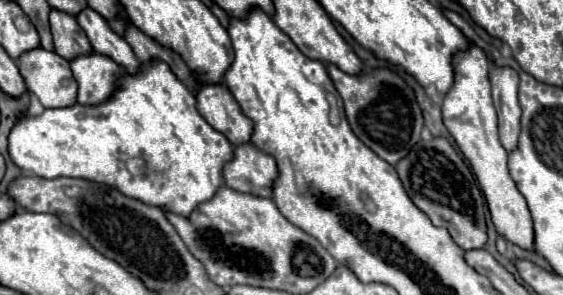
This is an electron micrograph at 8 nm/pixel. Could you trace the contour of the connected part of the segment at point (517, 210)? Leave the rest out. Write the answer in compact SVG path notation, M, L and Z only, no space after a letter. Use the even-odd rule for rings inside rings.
M471 45L469 51L457 53L453 57L453 63L455 63L455 83L443 99L445 127L449 129L451 137L455 139L465 159L471 163L471 169L481 185L497 233L503 239L511 241L513 245L525 251L533 251L535 233L533 233L531 215L527 211L527 203L523 195L519 193L515 181L507 171L507 151L499 143L499 135L497 135L497 113L491 101L489 61L485 57L485 51Z

